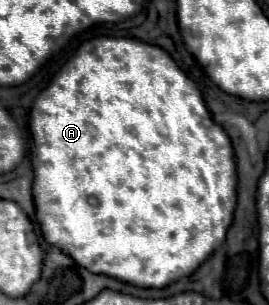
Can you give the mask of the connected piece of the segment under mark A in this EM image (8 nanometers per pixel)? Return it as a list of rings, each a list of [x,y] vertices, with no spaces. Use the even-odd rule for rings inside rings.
[[[98,36],[83,42],[46,90],[42,90],[40,96],[34,100],[29,122],[32,136],[31,161],[34,170],[32,194],[36,204],[36,220],[46,242],[70,254],[74,260],[78,260],[78,264],[82,264],[82,268],[142,288],[164,288],[170,282],[176,282],[182,276],[192,274],[213,254],[219,247],[217,245],[224,241],[233,222],[237,201],[236,164],[232,144],[224,128],[212,122],[198,86],[186,76],[186,72],[182,72],[176,66],[170,54],[160,46],[146,44],[136,38],[114,36]]]

